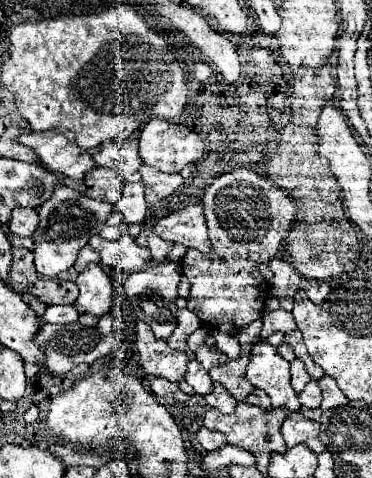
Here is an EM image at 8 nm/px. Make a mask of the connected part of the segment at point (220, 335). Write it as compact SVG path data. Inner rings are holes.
M217 329L212 330L217 347L231 359L240 355L240 344L237 337L231 337Z

